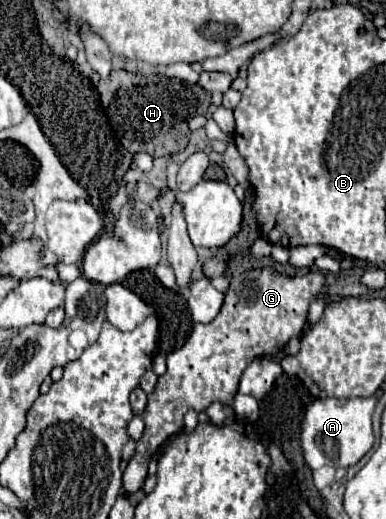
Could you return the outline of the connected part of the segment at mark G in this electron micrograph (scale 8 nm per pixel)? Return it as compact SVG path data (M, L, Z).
M273 267L245 271L233 279L225 293L221 313L207 325L195 325L187 343L167 355L167 373L159 377L155 389L147 395L147 407L143 411L145 433L137 441L137 451L123 471L123 491L129 491L129 499L135 499L143 489L149 461L165 441L183 431L183 417L189 409L205 411L213 401L231 405L245 367L255 357L281 353L289 339L303 333L309 303L323 285L325 277L319 271L283 277Z

